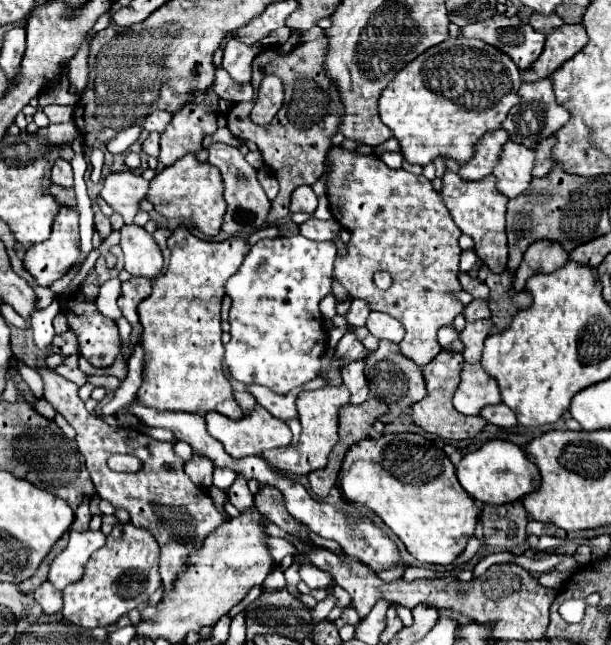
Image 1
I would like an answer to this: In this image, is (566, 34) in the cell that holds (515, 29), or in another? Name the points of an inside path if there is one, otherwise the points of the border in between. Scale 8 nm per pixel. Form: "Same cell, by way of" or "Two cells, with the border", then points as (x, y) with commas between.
Two cells, with the border (523, 71), (527, 70), (529, 67), (532, 67), (533, 63), (539, 58), (539, 55), (541, 55), (541, 53), (543, 52), (546, 36)

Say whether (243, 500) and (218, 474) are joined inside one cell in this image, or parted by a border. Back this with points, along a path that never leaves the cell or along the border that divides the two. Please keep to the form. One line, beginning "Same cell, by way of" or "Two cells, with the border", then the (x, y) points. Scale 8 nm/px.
Two cells, with the border (226, 492), (228, 491), (228, 488), (232, 485), (232, 482), (234, 481), (236, 474)

